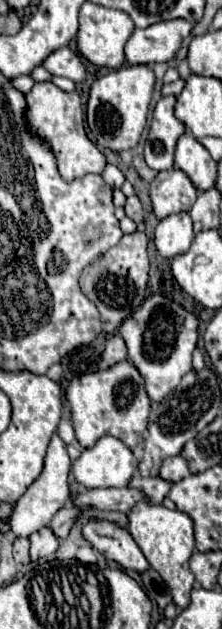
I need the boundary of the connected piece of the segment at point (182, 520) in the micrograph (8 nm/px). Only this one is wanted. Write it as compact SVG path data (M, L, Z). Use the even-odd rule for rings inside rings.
M137 503L129 513L129 533L135 543L141 547L149 565L163 577L167 587L173 593L173 603L185 609L189 605L189 593L193 589L193 573L189 569L189 557L195 549L193 537L193 519L179 509L167 509L163 505L147 505Z

